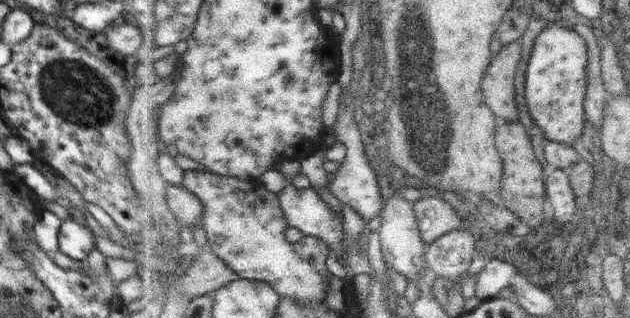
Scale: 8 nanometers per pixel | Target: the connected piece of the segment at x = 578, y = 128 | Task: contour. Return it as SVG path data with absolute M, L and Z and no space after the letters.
M550 23L538 36L528 71L532 115L550 141L576 146L586 123L586 61L588 45L582 29L570 23Z

